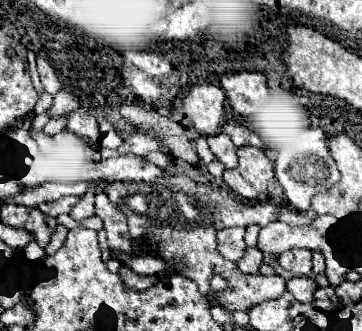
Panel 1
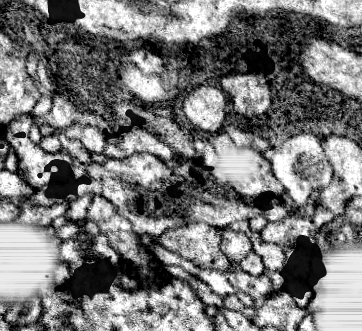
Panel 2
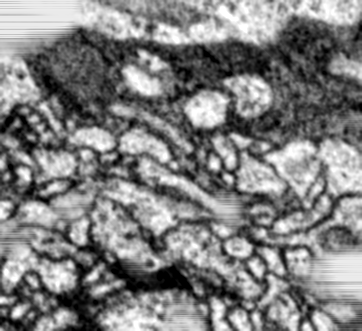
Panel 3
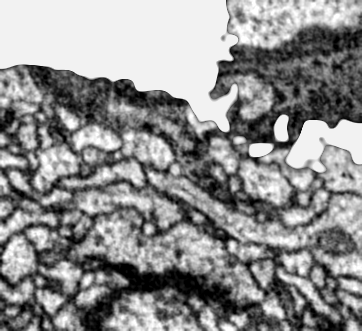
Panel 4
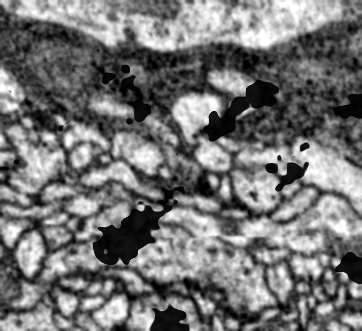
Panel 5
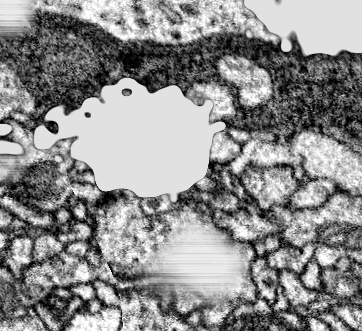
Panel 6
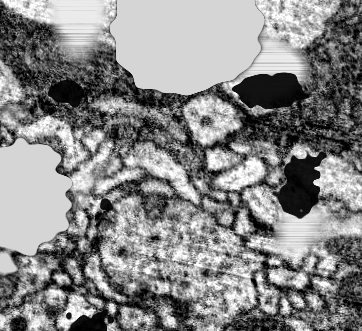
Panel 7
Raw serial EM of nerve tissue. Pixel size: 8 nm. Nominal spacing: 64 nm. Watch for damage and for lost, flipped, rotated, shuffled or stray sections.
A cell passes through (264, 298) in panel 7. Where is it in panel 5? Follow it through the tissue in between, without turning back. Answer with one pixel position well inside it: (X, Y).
(280, 283)

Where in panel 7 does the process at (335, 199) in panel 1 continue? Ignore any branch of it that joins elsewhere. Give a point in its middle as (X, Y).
(324, 173)

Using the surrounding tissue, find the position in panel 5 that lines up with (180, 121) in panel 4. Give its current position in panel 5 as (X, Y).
(167, 120)

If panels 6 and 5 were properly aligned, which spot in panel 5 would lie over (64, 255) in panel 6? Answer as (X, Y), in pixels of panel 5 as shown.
(74, 245)

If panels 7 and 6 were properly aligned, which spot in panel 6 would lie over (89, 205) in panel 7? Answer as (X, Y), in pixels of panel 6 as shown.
(86, 194)

